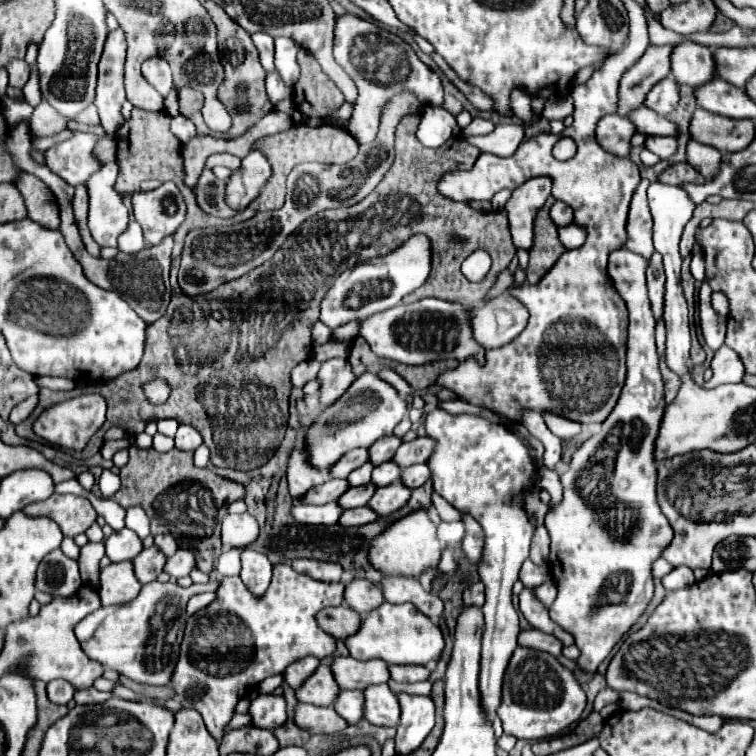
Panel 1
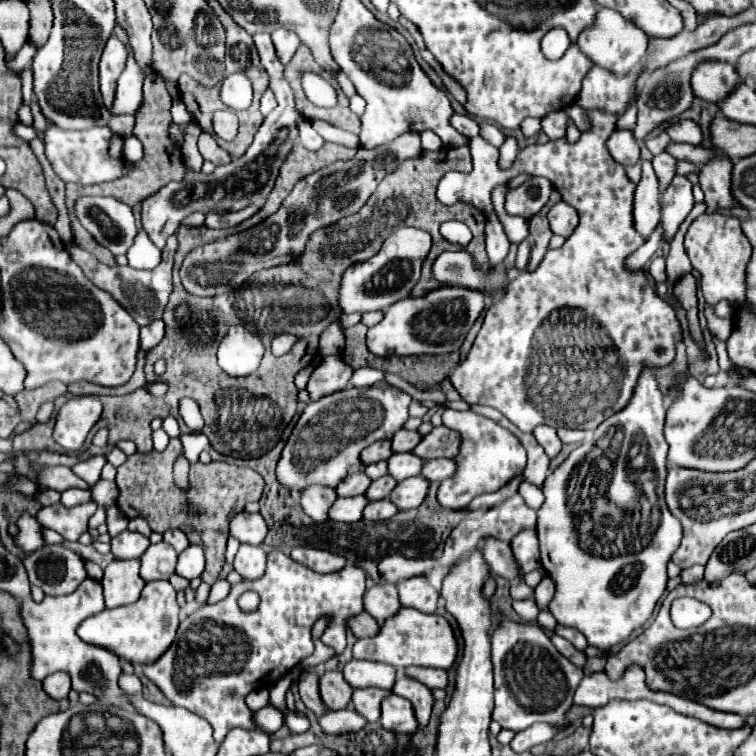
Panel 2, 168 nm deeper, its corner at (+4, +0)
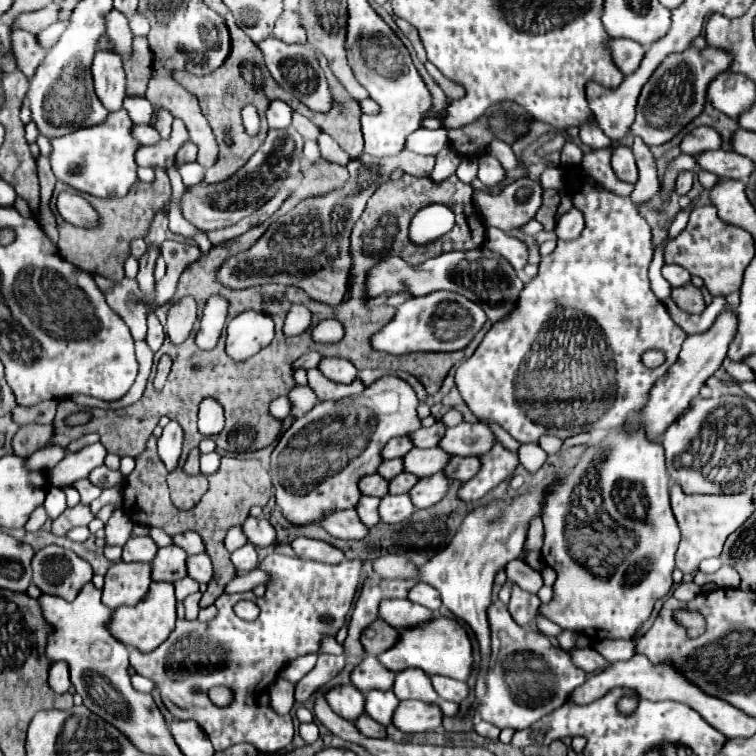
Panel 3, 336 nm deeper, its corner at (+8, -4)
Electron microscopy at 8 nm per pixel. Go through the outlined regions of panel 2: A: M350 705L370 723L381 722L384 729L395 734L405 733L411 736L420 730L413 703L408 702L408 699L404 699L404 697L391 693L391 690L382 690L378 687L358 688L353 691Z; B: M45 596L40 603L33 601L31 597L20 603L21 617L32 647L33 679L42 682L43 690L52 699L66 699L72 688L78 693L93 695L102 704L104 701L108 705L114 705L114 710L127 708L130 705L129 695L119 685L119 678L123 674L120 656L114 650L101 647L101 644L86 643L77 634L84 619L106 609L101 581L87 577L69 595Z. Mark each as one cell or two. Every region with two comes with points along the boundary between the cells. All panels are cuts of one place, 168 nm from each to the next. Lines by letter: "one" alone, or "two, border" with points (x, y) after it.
A: two, border (391, 693), (380, 704), (379, 721)
B: two, border (41, 681), (52, 672), (64, 670), (69, 675), (71, 687)

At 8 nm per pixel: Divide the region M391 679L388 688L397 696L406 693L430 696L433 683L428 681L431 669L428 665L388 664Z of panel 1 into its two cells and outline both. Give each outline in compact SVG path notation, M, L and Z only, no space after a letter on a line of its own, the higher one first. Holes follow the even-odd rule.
M388 664L390 677L398 683L417 683L428 680L431 669L428 665Z
M390 679L387 681L388 688L393 691L397 696L400 693L406 693L411 695L419 695L419 696L430 696L431 688L433 683L428 680L424 680L417 683L398 683L397 681L393 681Z

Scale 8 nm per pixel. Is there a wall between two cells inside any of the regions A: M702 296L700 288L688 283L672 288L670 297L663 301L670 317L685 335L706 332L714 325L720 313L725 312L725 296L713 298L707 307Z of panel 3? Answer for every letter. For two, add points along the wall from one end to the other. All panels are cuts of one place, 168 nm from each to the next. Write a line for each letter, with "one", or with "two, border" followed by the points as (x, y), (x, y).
A: two, border (669, 297), (679, 308), (689, 313), (699, 313), (706, 308)

